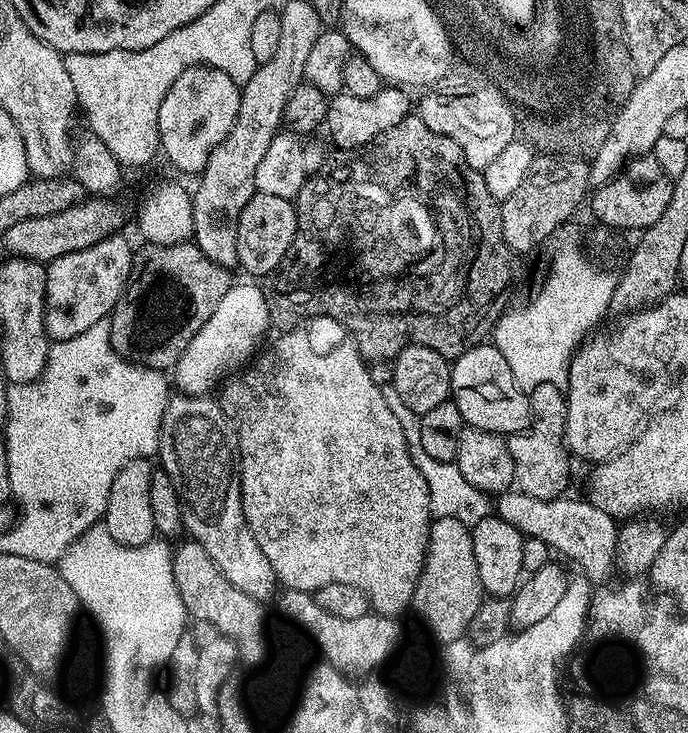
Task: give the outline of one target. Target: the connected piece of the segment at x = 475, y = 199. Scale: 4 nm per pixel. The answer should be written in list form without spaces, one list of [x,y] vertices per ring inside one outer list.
[[[410,114],[406,118],[402,118],[402,122],[398,122],[398,126],[390,126],[390,130],[378,134],[378,138],[359,154],[345,156],[348,156],[345,160],[334,161],[335,159],[333,159],[331,162],[325,163],[319,172],[309,175],[305,179],[302,190],[294,201],[296,205],[296,240],[292,243],[292,250],[288,253],[282,273],[284,272],[284,276],[288,280],[296,280],[299,276],[312,276],[319,268],[320,270],[327,269],[330,253],[346,250],[349,246],[358,250],[358,258],[351,260],[352,273],[343,282],[325,279],[324,284],[300,284],[297,288],[290,289],[278,302],[279,310],[294,310],[298,314],[302,307],[310,304],[313,313],[318,316],[329,316],[330,319],[337,320],[352,335],[349,336],[351,343],[356,345],[365,364],[371,366],[370,371],[374,382],[381,386],[389,383],[392,375],[391,363],[406,346],[411,344],[426,346],[446,358],[455,358],[461,356],[466,350],[485,343],[493,335],[497,322],[509,307],[508,299],[511,298],[512,291],[515,290],[524,268],[520,265],[521,257],[512,252],[510,246],[506,246],[506,242],[502,238],[501,201],[494,199],[490,190],[486,190],[483,171],[470,166],[470,162],[466,162],[458,142],[454,142],[442,134],[434,134],[434,130],[430,130],[430,126],[426,126],[426,122],[419,114]]]

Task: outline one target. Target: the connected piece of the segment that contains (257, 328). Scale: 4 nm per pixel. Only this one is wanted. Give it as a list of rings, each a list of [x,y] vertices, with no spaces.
[[[233,283],[226,298],[218,302],[218,310],[206,318],[202,330],[194,334],[190,346],[186,346],[179,362],[174,365],[175,387],[177,384],[180,387],[177,389],[185,396],[208,396],[216,383],[219,385],[225,378],[243,369],[257,355],[260,339],[268,332],[268,324],[270,328],[268,300],[263,290],[252,284]]]

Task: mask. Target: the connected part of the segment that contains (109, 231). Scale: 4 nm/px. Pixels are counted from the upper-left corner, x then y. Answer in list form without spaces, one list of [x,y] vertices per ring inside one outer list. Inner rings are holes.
[[[88,198],[83,203],[70,206],[61,213],[46,217],[28,218],[15,223],[2,235],[2,242],[8,254],[15,254],[25,260],[51,262],[62,258],[62,254],[74,254],[74,250],[86,250],[107,236],[115,236],[124,224],[124,208],[115,204],[112,198]]]

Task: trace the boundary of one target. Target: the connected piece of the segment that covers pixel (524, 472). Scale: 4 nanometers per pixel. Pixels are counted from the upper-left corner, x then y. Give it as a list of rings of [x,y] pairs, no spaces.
[[[543,384],[530,389],[532,401],[532,425],[524,432],[518,432],[507,437],[510,458],[514,458],[514,470],[516,471],[515,487],[519,491],[530,494],[530,498],[539,500],[554,500],[565,495],[564,487],[568,484],[568,460],[570,453],[564,446],[564,415],[566,414],[565,393],[561,385]]]

